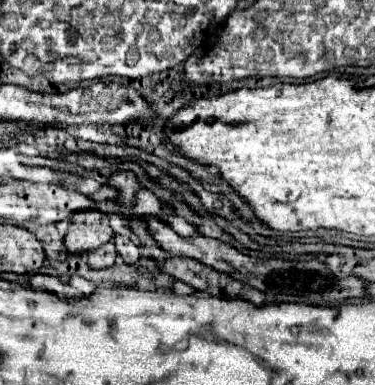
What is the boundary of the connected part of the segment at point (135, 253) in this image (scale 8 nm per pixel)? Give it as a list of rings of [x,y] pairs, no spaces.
[[[115,235],[113,241],[117,247],[117,253],[123,257],[125,263],[137,263],[139,261],[139,247],[127,235]]]

